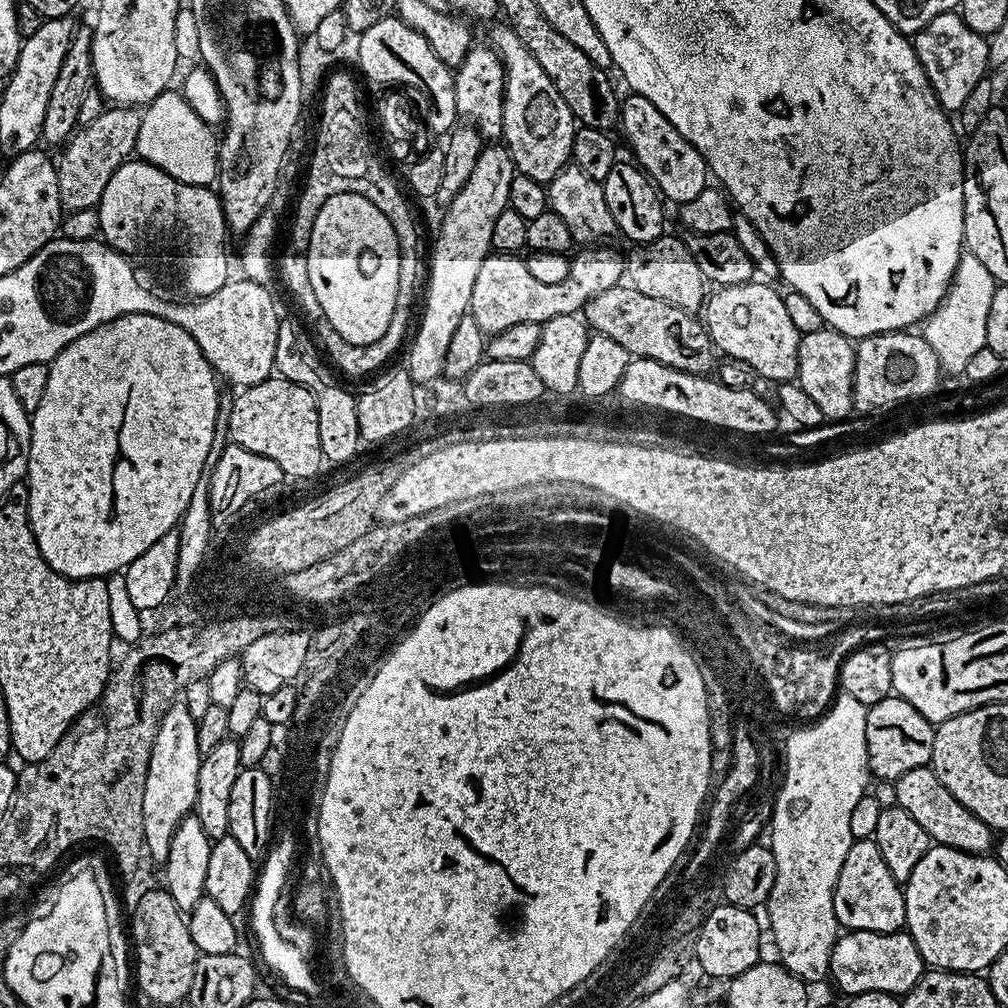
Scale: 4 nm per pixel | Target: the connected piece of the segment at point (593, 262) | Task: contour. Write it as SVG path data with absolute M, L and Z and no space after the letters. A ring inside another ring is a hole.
M588 246L580 250L576 257L571 257L570 274L562 282L553 284L538 282L519 255L506 252L490 254L482 266L478 266L478 278L474 278L468 312L489 337L508 332L522 322L543 326L550 318L558 318L558 314L579 313L590 298L602 294L602 290L617 287L625 279L625 257L608 247L612 246Z

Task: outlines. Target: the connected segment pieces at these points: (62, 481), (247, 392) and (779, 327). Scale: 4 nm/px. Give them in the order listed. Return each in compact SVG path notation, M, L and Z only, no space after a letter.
M130 314L114 318L70 342L70 346L63 348L50 361L46 394L38 405L38 410L30 416L32 437L26 473L28 521L38 542L38 550L49 568L70 580L107 578L127 568L130 562L134 562L134 558L138 558L138 554L142 554L142 550L150 550L150 546L154 546L154 542L158 542L162 534L173 531L179 525L194 494L194 486L198 486L205 475L204 463L212 456L212 439L218 430L216 415L220 412L220 392L216 389L216 382L216 372L191 334L181 326L150 314Z
M271 376L256 385L243 387L228 416L229 439L251 453L262 454L277 462L285 477L310 478L324 466L318 433L318 410L312 392L300 383Z
M753 282L721 287L706 300L706 327L713 345L729 361L741 360L753 368L755 375L764 380L792 382L798 370L800 332L794 330L783 295L771 288L771 283Z

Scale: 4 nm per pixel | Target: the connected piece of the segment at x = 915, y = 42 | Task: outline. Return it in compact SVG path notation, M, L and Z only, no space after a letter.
M959 11L938 14L920 32L911 37L912 48L933 92L936 93L936 103L945 113L953 114L967 105L968 96L980 80L985 79L984 68L988 63L988 40L979 36L960 16Z

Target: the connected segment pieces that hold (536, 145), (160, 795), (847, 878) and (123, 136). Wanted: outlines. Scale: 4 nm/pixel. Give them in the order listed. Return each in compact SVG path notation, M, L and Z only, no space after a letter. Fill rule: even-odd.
M504 26L492 36L491 43L504 61L506 79L502 107L504 109L503 143L512 156L516 171L534 182L547 185L572 159L572 143L578 127L570 106L562 102L562 94L554 90L554 82L538 66L538 62L511 27Z
M173 702L166 710L150 750L150 762L146 774L146 790L142 794L142 826L144 847L149 857L163 862L170 850L170 838L184 817L195 809L198 794L198 766L202 754L198 750L197 720L183 702Z
M875 839L853 840L846 854L846 862L842 862L842 870L838 874L838 882L834 890L834 914L838 918L841 929L857 932L898 932L905 927L904 923L904 890L901 881L890 874L890 866L886 866L886 858L882 858L882 850L878 850Z
M112 106L109 109L94 117L86 126L81 125L63 147L60 160L57 159L59 200L61 209L67 213L97 207L106 183L136 149L141 115L128 106Z

